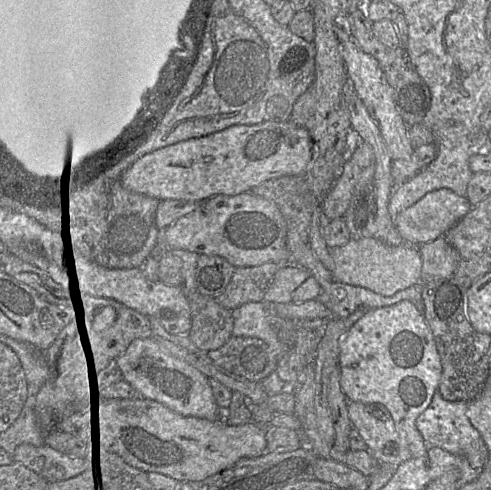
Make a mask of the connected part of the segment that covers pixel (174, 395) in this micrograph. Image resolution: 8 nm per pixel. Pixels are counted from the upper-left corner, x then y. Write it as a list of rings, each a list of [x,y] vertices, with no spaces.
[[[152,338],[134,340],[127,351],[117,359],[122,380],[127,381],[145,399],[155,400],[182,415],[210,421],[221,419],[209,378],[182,359],[172,356]]]

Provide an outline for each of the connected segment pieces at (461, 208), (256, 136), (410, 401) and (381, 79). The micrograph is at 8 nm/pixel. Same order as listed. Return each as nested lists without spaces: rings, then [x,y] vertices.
[[[441,188],[427,193],[416,204],[400,212],[394,218],[394,224],[405,242],[420,245],[445,236],[471,209],[472,205],[466,197],[459,196],[448,188]]]
[[[289,120],[234,125],[148,153],[122,174],[120,182],[125,189],[158,201],[204,202],[217,195],[251,192],[270,179],[302,175],[311,164],[313,147],[309,132]]]
[[[411,301],[370,309],[348,330],[340,343],[340,386],[349,401],[382,404],[390,413],[396,429],[405,440],[411,458],[423,457],[428,449],[417,430],[417,417],[428,407],[441,378],[441,362],[432,332],[423,312]]]
[[[353,39],[340,42],[340,51],[348,78],[353,82],[370,116],[379,126],[392,160],[409,159],[414,152],[408,135],[409,128],[397,110],[393,89],[388,84],[379,62],[372,55],[362,51]]]

